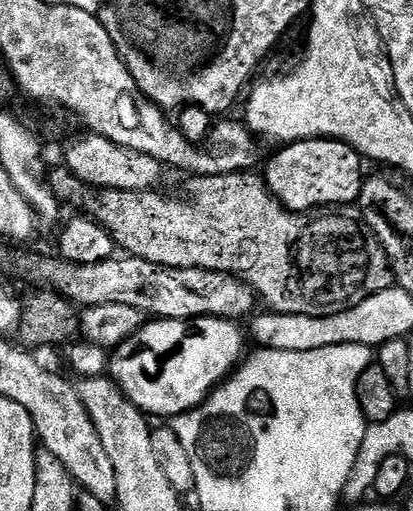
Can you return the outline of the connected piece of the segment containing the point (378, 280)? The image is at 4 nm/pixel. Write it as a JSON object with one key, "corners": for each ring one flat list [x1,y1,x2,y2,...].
{"corners":[[60,167,60,169,50,170,49,173,49,184,53,195,58,199,64,206,72,205,75,211,82,211,86,216,90,217,92,221,95,221,101,227,105,227,109,231,109,235,116,243,116,246,124,254,130,255,132,257,140,257,145,259,149,263,157,263,158,265,164,265,165,267,173,267,174,269,204,269,205,271,217,271,218,273,232,273,235,277,241,278,242,281,246,281,248,285,251,286,255,291,255,296,260,302,263,301,268,310,273,313,284,313,285,315,313,315,314,317,324,317,325,315,337,315,341,311,349,311,349,307,357,307,357,303,365,303,365,299,369,299,369,295,377,295,377,291,385,291,386,289,392,288,393,278,391,276,391,264,389,259,385,255,385,251,381,247,381,243,377,239,377,235,373,235,373,231,368,227,366,219,363,217,362,211,358,207,352,207,351,205,332,205,330,207,320,207,317,209,306,209,304,213,294,213,291,209,285,208,277,198,275,198,272,193,267,190,267,182,262,176,258,177,258,172,255,171,244,171,242,173,226,173,225,175,217,175,216,177,195,177,192,180,191,185,191,198,188,201,178,201,175,197,166,197,165,194,159,193,160,191,121,191,120,189,101,189,96,188,94,191,92,186,85,184,81,179,77,179,77,175,73,175,70,169,66,167]]}

